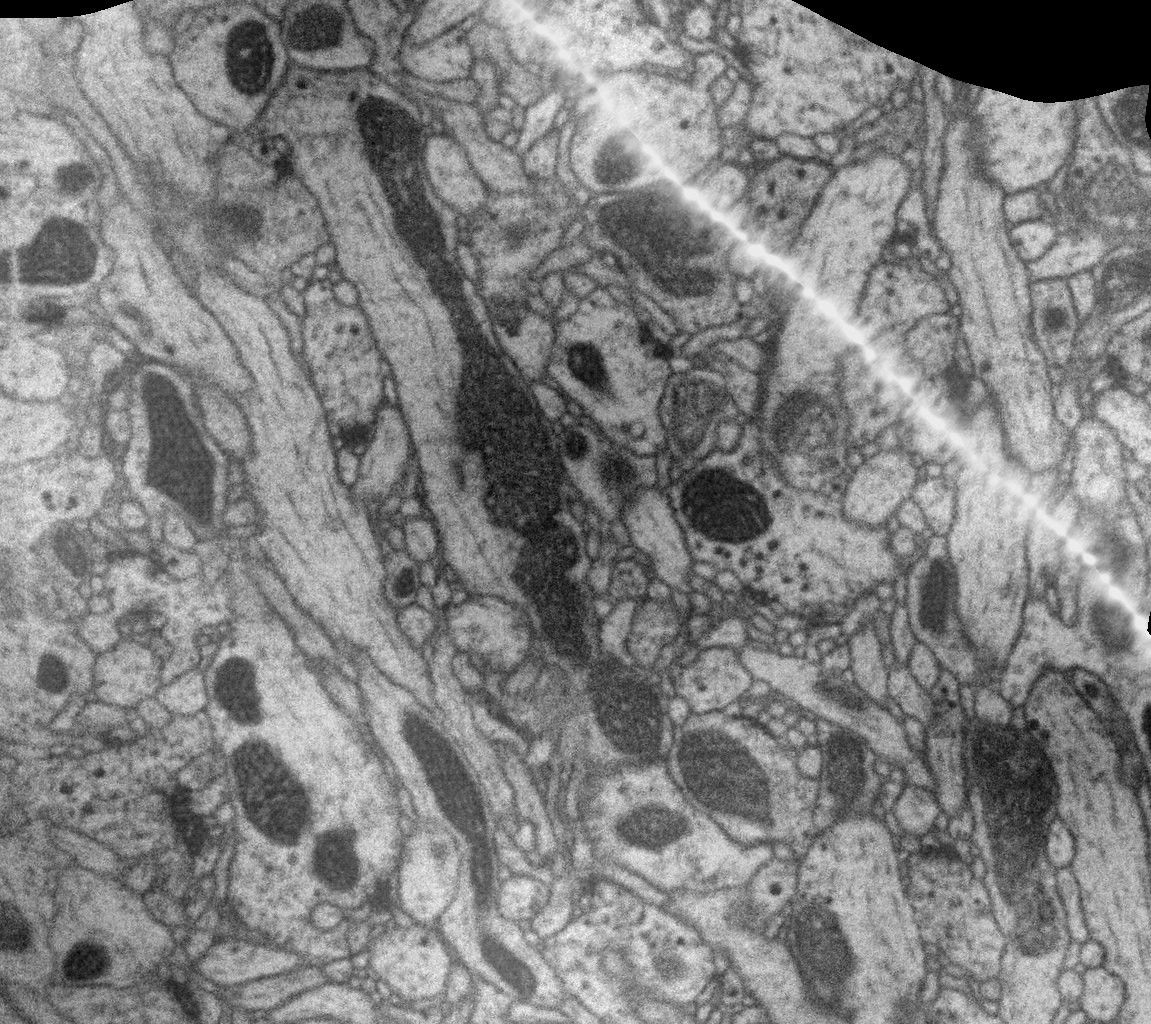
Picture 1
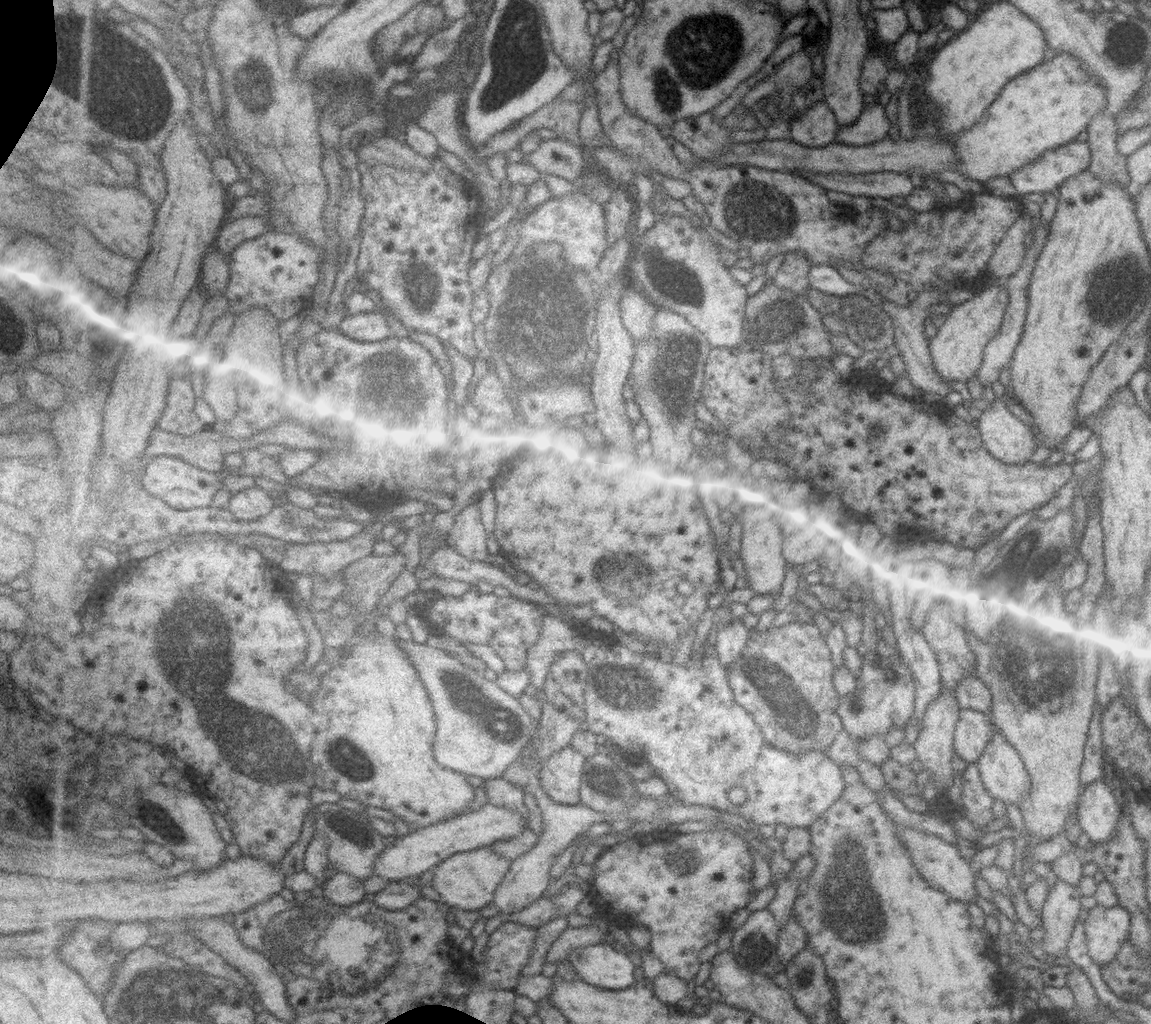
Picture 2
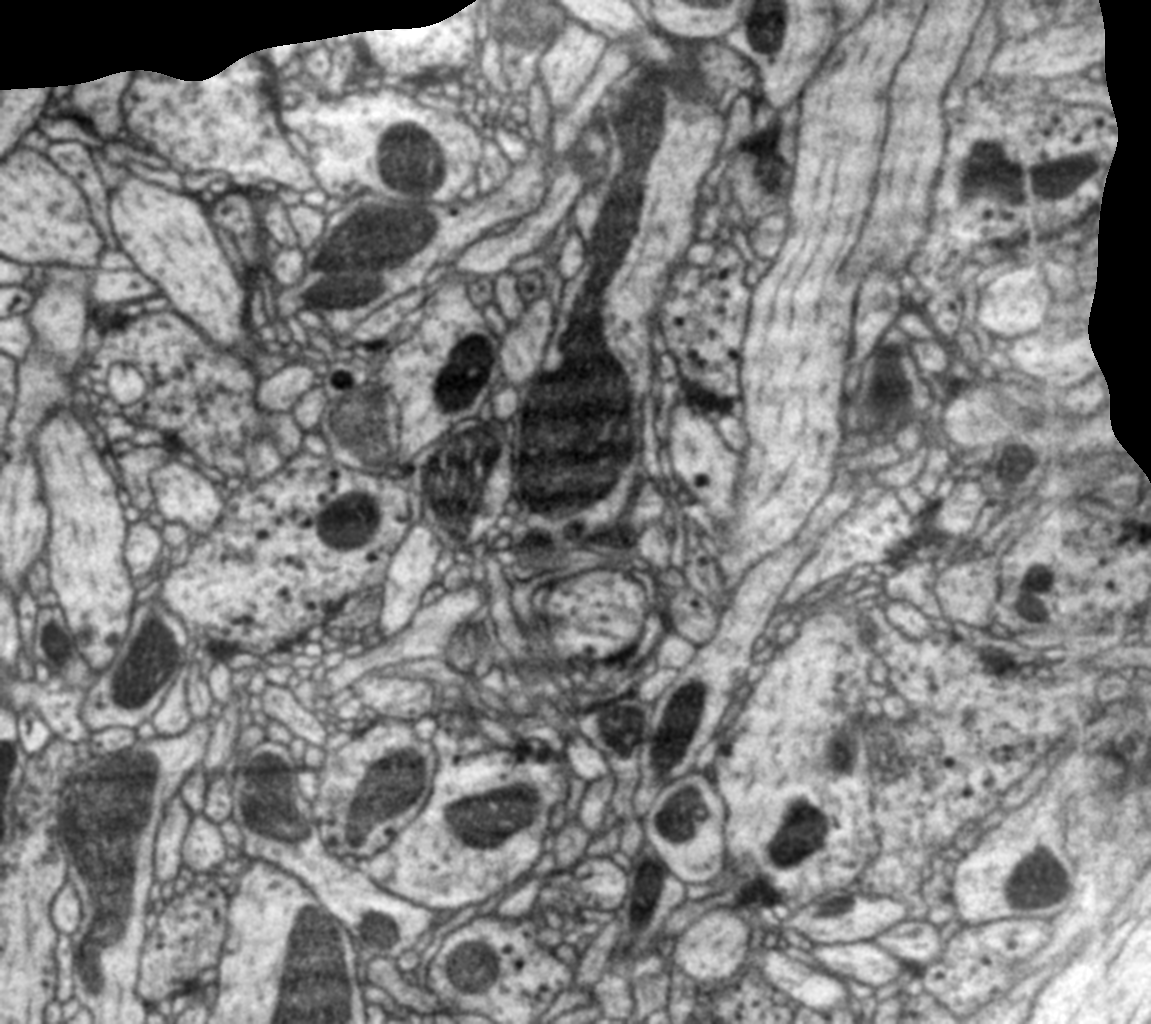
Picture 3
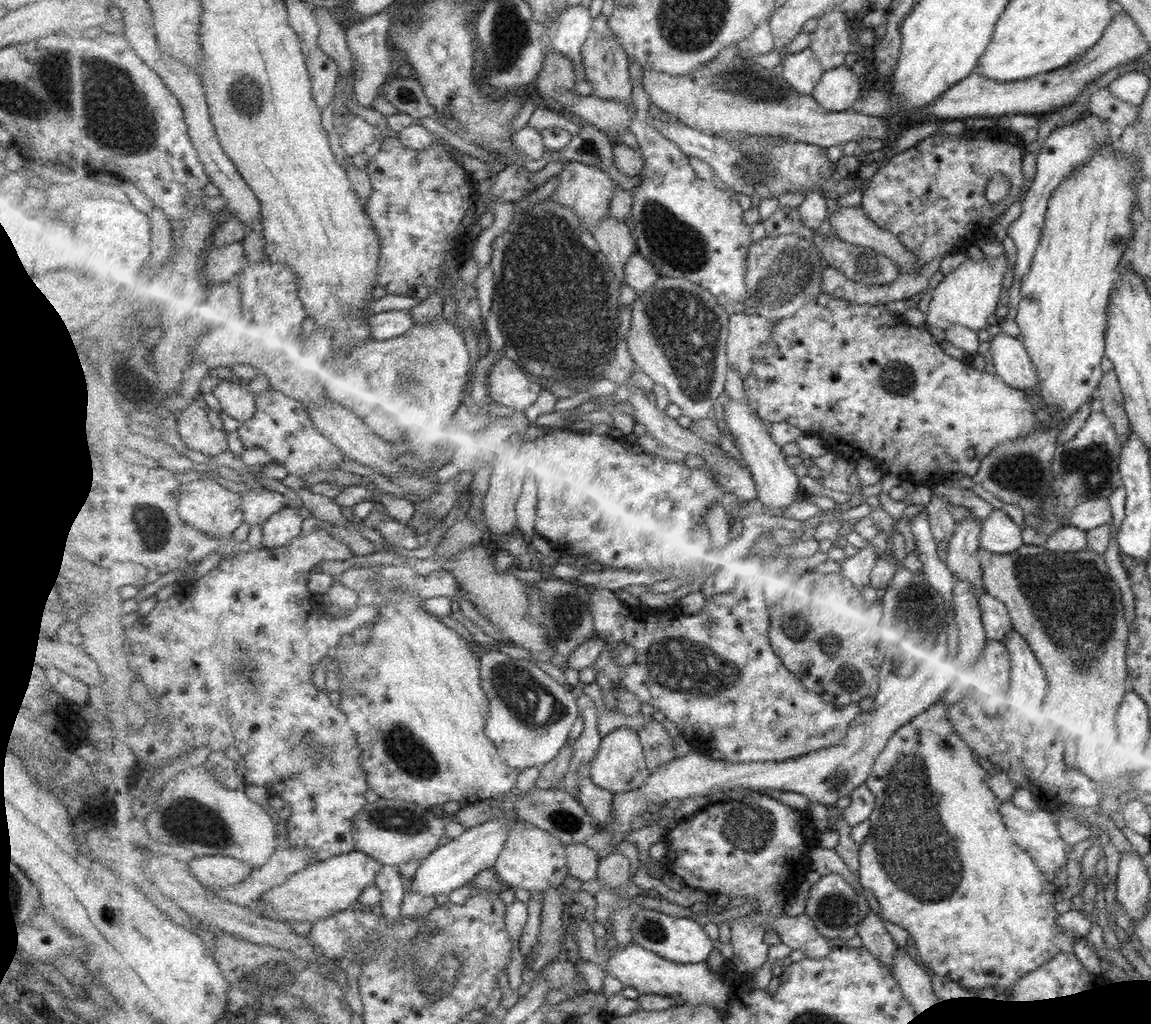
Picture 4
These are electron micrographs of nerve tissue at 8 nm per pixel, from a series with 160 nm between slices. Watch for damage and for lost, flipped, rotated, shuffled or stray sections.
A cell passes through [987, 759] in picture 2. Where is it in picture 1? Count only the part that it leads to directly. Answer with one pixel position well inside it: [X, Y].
[944, 748]

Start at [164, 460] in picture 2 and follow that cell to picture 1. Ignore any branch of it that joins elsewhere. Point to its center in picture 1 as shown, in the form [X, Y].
[130, 675]

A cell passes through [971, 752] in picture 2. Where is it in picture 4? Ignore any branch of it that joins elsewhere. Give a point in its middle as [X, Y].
[990, 674]

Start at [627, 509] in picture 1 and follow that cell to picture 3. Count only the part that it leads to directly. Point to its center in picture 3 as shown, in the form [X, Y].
[410, 570]

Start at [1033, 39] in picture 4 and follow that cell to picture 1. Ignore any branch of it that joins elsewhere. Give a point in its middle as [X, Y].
[1025, 119]

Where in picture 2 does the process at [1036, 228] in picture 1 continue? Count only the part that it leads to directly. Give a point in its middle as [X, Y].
[1142, 165]

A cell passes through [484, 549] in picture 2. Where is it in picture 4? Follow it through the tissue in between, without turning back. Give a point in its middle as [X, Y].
[501, 502]

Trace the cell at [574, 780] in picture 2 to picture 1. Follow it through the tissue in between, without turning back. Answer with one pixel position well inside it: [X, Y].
[522, 899]

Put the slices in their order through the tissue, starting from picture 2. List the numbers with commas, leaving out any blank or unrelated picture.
2, 4, 3, 1

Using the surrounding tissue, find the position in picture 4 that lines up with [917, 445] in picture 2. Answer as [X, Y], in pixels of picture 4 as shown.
[941, 386]

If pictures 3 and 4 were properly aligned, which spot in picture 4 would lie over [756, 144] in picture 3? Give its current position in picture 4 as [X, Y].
[341, 41]

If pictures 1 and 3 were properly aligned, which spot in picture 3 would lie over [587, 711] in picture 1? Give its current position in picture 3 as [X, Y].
[519, 705]

